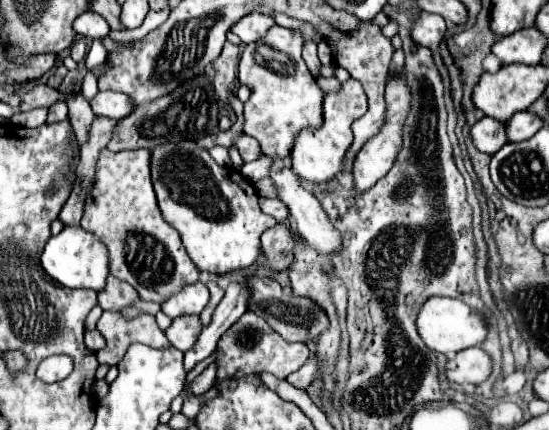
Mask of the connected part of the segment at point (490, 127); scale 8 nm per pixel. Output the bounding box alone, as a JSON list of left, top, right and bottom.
[471,117,507,155]

